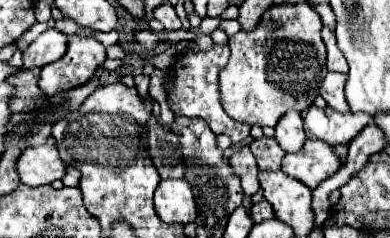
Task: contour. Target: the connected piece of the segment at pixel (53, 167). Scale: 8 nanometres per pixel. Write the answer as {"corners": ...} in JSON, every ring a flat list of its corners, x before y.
{"corners":[[41,144,21,152,17,158,17,172,23,184,43,186,59,180,65,174,65,164,55,146]]}

